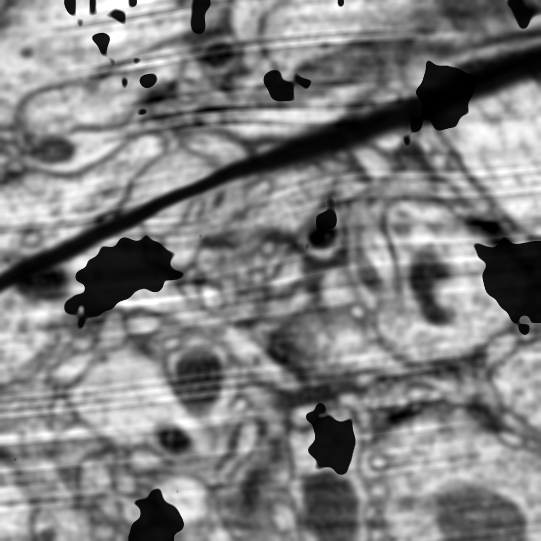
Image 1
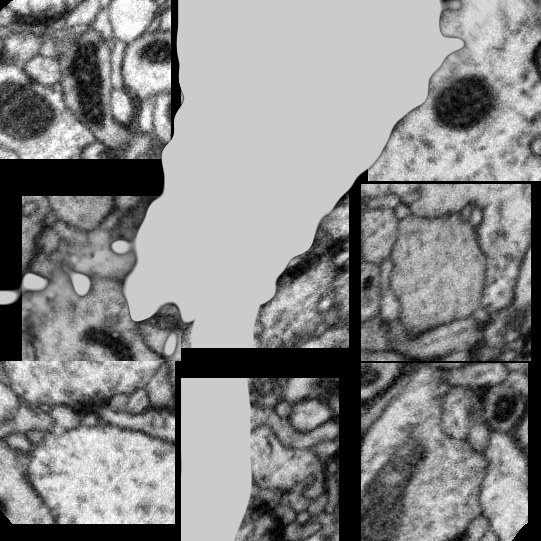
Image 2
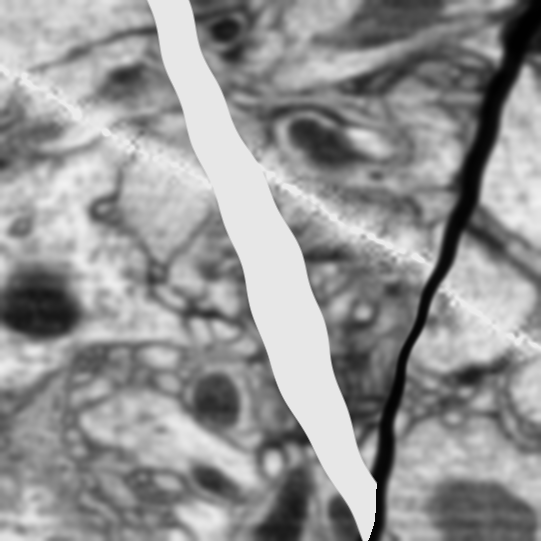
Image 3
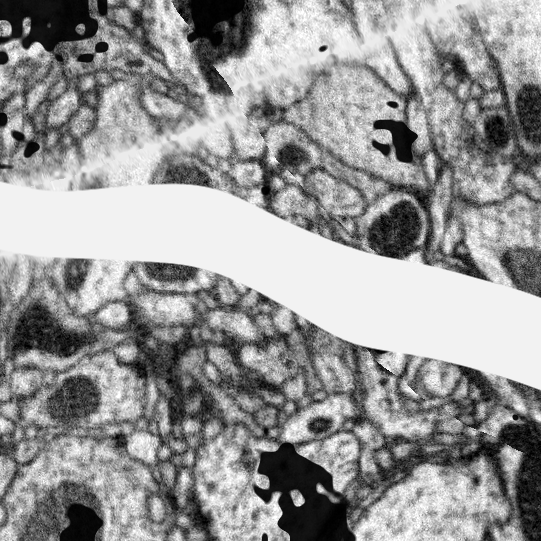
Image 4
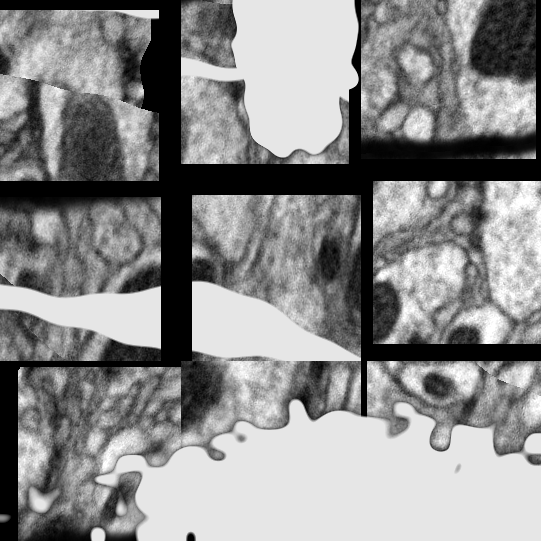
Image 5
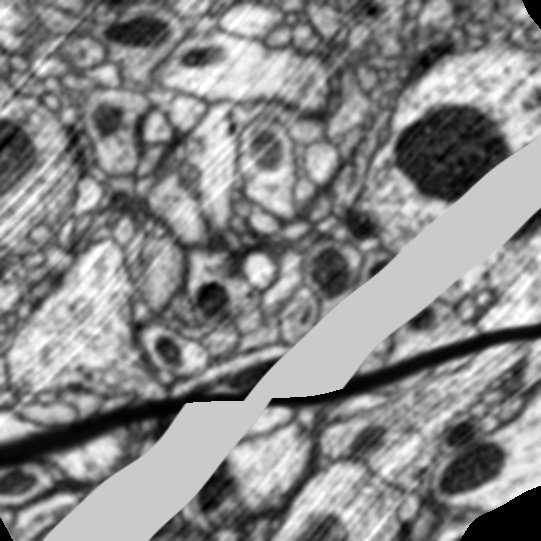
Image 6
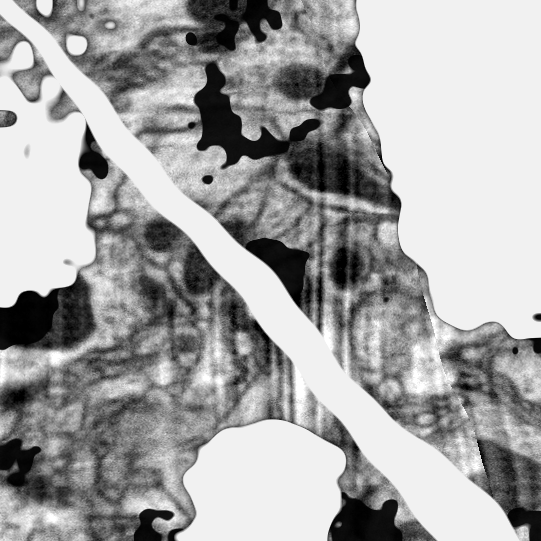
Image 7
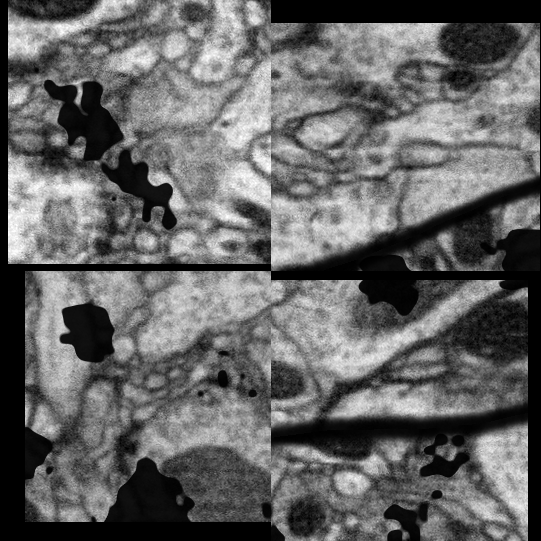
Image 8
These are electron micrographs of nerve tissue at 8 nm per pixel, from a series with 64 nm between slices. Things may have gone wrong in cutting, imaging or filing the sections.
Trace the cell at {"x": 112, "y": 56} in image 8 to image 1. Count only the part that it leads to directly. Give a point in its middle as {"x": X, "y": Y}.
{"x": 69, "y": 372}

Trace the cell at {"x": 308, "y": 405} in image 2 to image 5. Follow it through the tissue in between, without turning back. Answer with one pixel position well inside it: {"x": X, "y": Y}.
{"x": 538, "y": 406}

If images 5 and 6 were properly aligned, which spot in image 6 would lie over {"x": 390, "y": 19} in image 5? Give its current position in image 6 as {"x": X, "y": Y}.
{"x": 358, "y": 44}

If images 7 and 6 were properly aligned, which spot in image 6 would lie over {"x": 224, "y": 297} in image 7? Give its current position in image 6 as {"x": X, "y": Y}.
{"x": 298, "y": 260}

